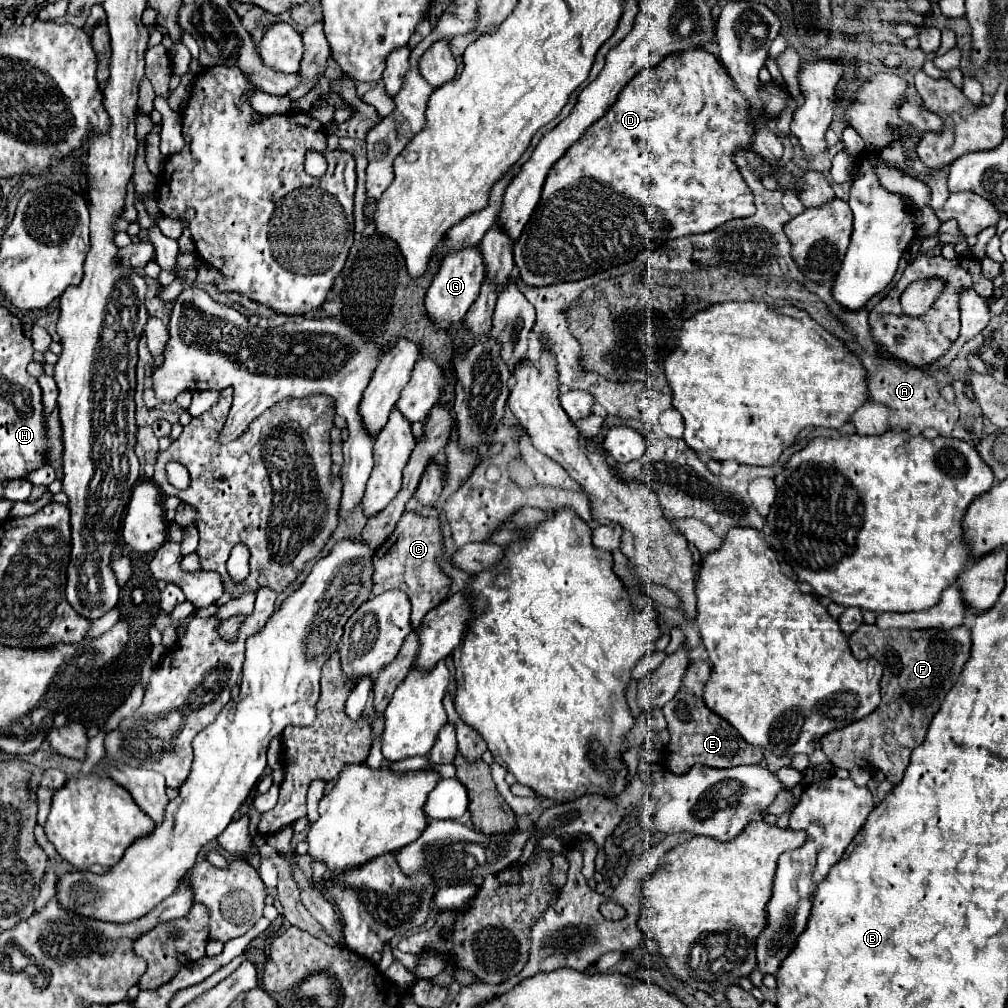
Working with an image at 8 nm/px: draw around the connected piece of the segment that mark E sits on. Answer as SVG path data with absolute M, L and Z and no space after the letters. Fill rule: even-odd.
M693 661L685 675L685 683L681 691L663 707L667 719L667 731L671 733L671 743L667 745L665 753L665 767L675 773L683 775L695 763L707 767L737 767L737 765L753 765L763 759L763 749L757 749L737 733L725 719L715 715L703 701L705 683L711 677L711 665L705 661Z

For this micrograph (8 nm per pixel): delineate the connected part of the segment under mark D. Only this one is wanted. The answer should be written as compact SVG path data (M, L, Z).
M693 49L693 51L683 51L681 55L669 55L665 57L657 67L647 67L645 71L637 73L627 87L621 91L617 103L597 121L589 131L565 153L561 163L553 167L547 175L541 201L535 207L529 225L525 225L525 231L521 233L519 241L513 245L513 255L515 255L515 265L519 267L519 275L525 285L531 287L541 287L541 285L551 285L551 283L561 283L561 281L579 281L583 277L591 277L597 273L603 273L611 267L619 267L623 263L633 261L637 255L655 251L663 247L663 243L685 237L685 235L697 235L697 233L707 233L713 231L715 227L737 219L737 217L749 217L755 213L753 205L753 195L743 181L733 157L737 151L747 149L755 139L755 119L749 111L749 103L745 95L737 89L733 79L727 75L727 69L719 59L703 49Z

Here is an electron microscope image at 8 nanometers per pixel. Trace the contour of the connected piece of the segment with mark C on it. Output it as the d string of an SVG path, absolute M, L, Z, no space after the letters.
M405 511L391 533L391 537L377 549L373 559L375 573L373 573L373 595L383 591L401 589L409 595L413 611L411 611L411 625L415 629L421 627L423 617L441 603L451 587L451 579L443 573L439 559L443 555L445 543L441 535L441 521L437 517L425 517L415 511Z

